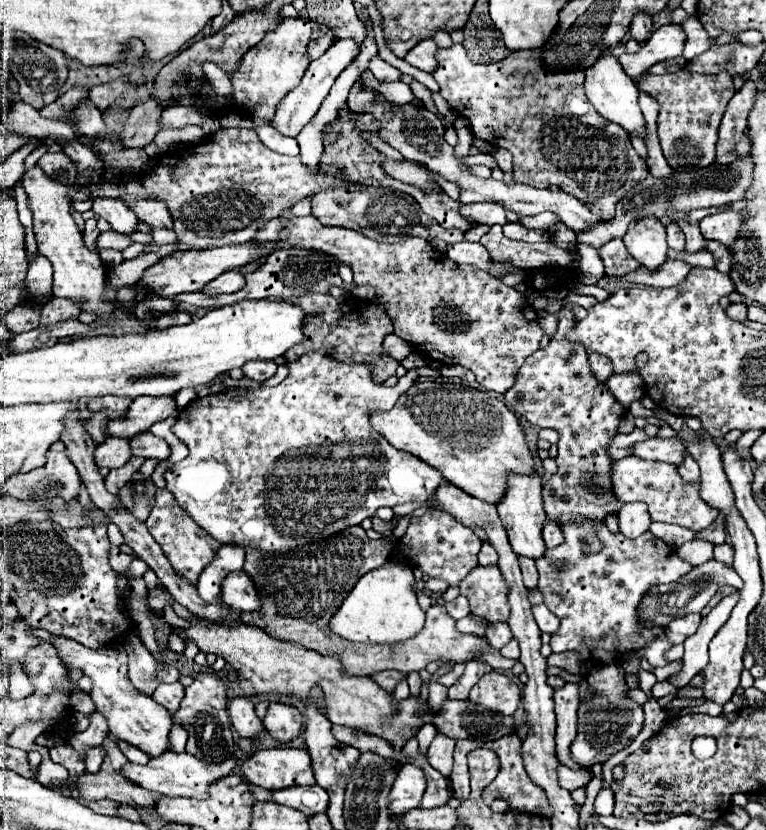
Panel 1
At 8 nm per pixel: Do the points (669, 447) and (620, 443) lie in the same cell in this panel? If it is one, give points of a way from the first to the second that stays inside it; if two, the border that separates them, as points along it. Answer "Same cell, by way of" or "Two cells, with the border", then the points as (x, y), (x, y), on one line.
Two cells, with the border (632, 455), (632, 445), (643, 440), (647, 440), (648, 438)

